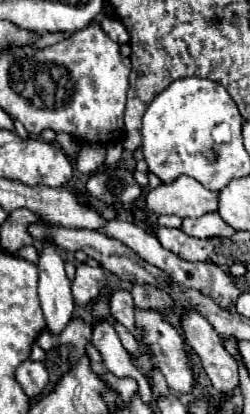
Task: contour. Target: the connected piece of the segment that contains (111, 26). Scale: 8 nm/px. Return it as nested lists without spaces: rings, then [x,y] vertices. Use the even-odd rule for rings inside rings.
[[[103,17],[101,21],[99,21],[99,25],[101,25],[101,29],[115,41],[115,43],[127,43],[129,41],[129,33],[127,33],[127,29],[123,27],[123,23],[121,21],[117,21],[117,19],[109,19],[109,17]]]

